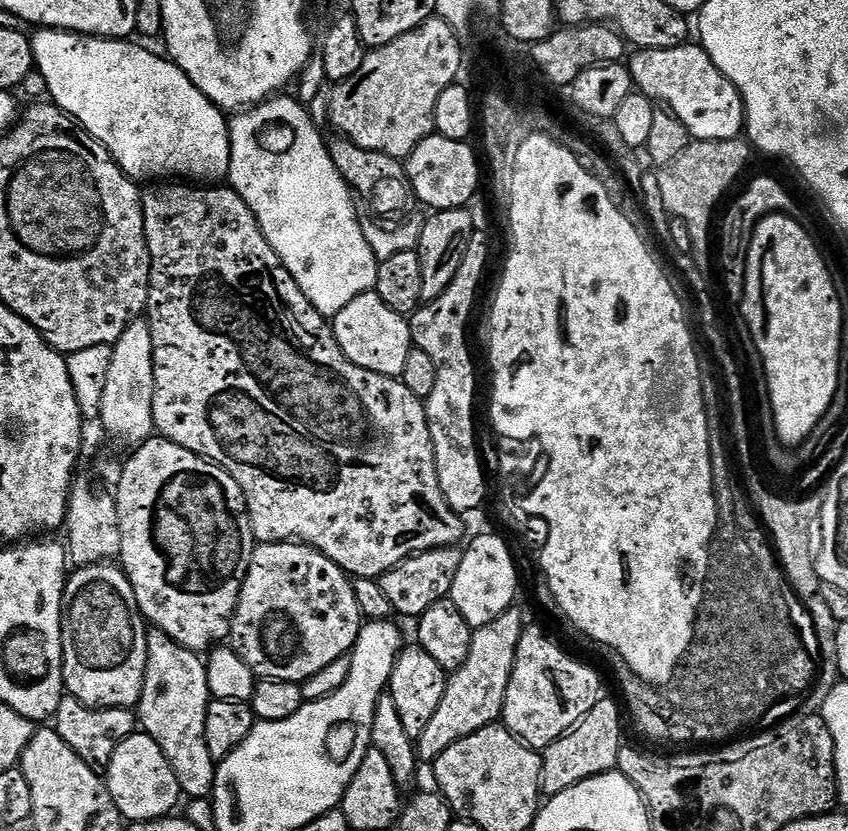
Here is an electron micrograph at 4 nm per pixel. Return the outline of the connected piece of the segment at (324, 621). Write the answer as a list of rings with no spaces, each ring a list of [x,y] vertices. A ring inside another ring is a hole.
[[[283,540],[277,544],[261,544],[257,543],[252,549],[252,557],[248,563],[248,569],[244,575],[242,582],[242,590],[240,597],[236,603],[236,614],[232,617],[232,631],[230,633],[230,644],[237,656],[243,660],[244,665],[250,669],[253,677],[262,680],[277,680],[278,682],[294,682],[301,685],[305,680],[314,677],[320,670],[325,670],[326,666],[330,666],[332,662],[349,655],[352,647],[356,644],[356,639],[362,627],[362,617],[358,600],[352,589],[352,580],[347,572],[343,572],[341,568],[334,562],[330,562],[330,558],[326,558],[326,554],[322,554],[317,548],[311,548],[308,544],[301,544],[291,540]]]

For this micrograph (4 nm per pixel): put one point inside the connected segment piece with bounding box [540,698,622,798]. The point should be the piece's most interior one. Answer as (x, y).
(592, 746)

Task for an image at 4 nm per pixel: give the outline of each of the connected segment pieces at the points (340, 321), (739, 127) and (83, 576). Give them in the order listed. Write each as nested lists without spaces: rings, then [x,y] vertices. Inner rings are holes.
[[[375,290],[363,292],[354,302],[342,306],[338,314],[331,317],[332,333],[346,358],[354,362],[354,366],[362,366],[374,374],[395,376],[402,374],[402,366],[406,366],[406,354],[414,347],[412,342],[412,325],[405,317],[400,316],[382,298],[378,298]]]
[[[689,42],[666,50],[645,48],[633,51],[631,56],[626,67],[635,91],[657,105],[665,104],[680,119],[691,139],[734,140],[745,131],[744,103],[738,90],[714,66],[710,54],[699,43]]]
[[[106,563],[95,564],[89,568],[78,568],[64,581],[64,597],[60,611],[64,686],[67,695],[91,708],[135,709],[146,683],[146,677],[149,675],[146,670],[148,632],[143,623],[136,624],[137,617],[134,615],[132,605],[132,587],[128,585],[128,577],[119,567],[112,567],[116,566]]]

